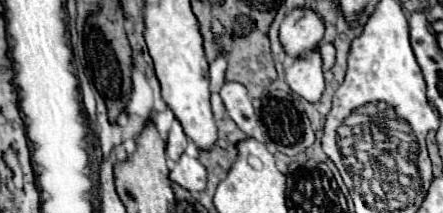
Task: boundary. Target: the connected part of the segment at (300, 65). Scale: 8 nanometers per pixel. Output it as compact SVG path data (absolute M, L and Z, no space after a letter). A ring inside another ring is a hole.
M319 51L295 59L285 69L285 81L295 95L303 97L309 103L317 103L325 91Z

